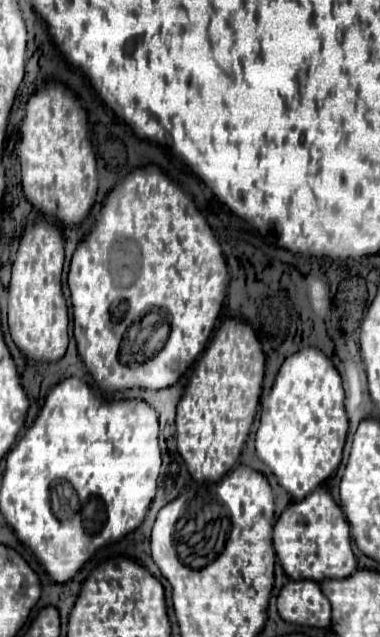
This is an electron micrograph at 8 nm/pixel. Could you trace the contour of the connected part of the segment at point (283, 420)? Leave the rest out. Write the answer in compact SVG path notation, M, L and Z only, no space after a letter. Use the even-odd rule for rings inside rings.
M303 348L291 354L289 358L285 358L275 378L275 384L271 388L271 394L267 402L263 402L261 424L255 436L257 456L261 462L265 462L271 468L277 482L297 502L305 498L305 494L321 486L325 480L330 479L337 470L337 466L341 464L341 452L343 452L349 428L343 398L345 398L345 392L341 386L341 376L333 368L331 360L317 348Z

